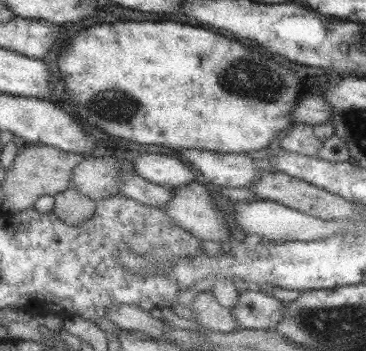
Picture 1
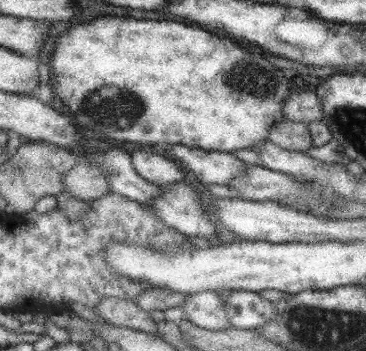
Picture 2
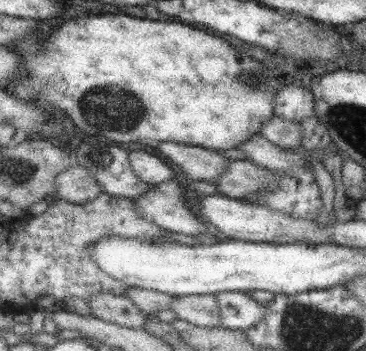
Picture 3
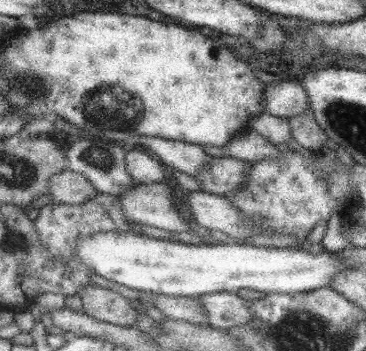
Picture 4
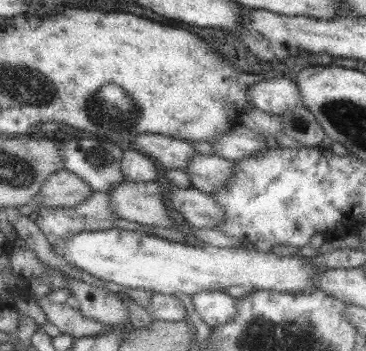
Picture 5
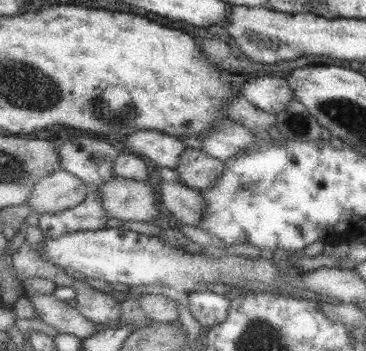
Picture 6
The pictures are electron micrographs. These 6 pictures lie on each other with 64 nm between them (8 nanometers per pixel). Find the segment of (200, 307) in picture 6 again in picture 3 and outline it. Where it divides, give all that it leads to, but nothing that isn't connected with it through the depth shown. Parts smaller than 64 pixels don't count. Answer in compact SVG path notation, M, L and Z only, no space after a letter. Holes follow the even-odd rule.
M217 292L215 298L221 310L219 328L245 332L265 318L267 310L263 308L263 304L259 304L245 292Z

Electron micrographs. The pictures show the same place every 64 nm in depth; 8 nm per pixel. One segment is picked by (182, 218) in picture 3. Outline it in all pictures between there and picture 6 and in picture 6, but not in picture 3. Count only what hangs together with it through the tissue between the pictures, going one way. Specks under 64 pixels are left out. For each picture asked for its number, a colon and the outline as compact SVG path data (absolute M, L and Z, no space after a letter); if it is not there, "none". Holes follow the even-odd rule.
4: M165 182L135 184L133 190L117 196L123 214L133 224L147 224L169 232L187 232L189 220L175 206L173 188Z
5: M121 182L107 196L111 196L111 208L117 218L143 226L173 228L165 194L157 182Z
6: M119 176L101 184L97 194L103 200L105 216L117 218L121 222L147 222L153 224L159 218L159 200L153 194L149 182L129 182Z

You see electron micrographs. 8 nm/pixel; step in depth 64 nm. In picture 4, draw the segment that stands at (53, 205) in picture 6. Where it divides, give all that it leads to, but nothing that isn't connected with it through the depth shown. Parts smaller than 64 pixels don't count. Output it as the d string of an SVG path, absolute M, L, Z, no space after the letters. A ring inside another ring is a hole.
M67 168L49 178L47 194L51 196L51 204L77 206L85 204L89 198L95 198L97 192L83 174Z

